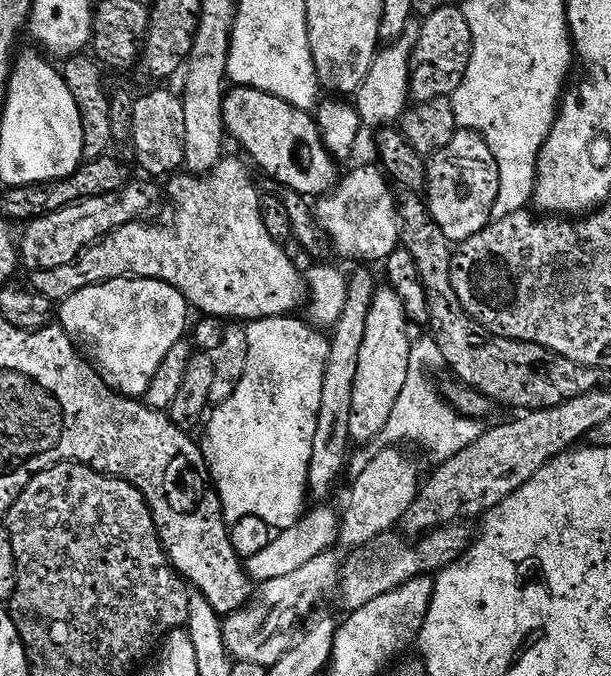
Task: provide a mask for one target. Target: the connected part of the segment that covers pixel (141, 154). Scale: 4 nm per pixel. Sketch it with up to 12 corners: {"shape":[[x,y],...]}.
{"shape":[[157,86],[136,98],[131,147],[153,179],[186,160],[181,97]]}

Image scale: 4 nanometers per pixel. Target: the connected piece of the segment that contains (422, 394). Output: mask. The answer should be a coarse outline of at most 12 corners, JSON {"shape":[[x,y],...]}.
{"shape":[[412,338],[408,375],[382,432],[347,457],[349,483],[379,454],[416,444],[446,462],[486,426],[439,394],[443,353]]}

